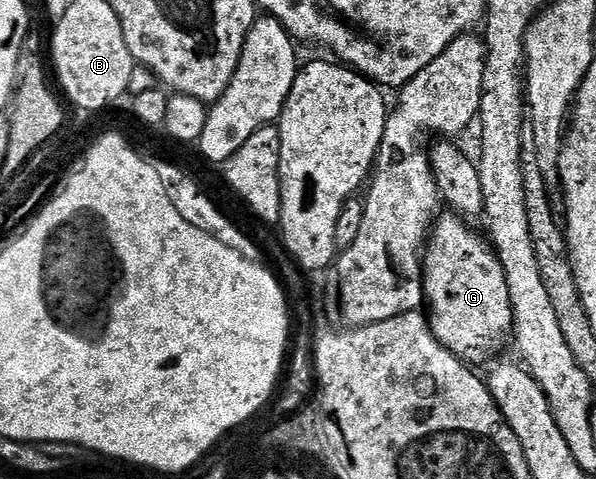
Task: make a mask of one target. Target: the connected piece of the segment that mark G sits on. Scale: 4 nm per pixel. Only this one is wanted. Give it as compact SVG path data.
M457 214L439 215L428 237L424 253L424 300L430 304L428 323L430 333L452 355L466 362L482 360L490 356L511 335L514 327L514 315L508 294L508 282L498 257L494 255L491 245L482 240L469 228L467 221Z

